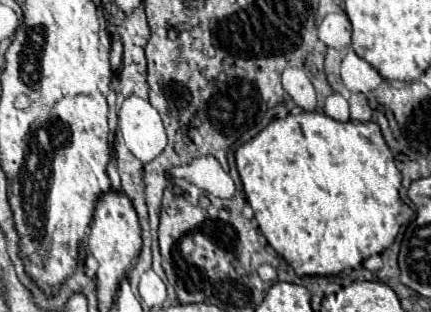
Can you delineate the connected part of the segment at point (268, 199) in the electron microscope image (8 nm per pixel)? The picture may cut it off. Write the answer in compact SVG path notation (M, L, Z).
M315 110L313 112L287 114L285 118L273 120L255 138L251 138L241 148L237 148L235 160L237 160L237 170L239 170L239 176L241 176L241 182L243 182L247 202L255 212L255 220L259 224L261 234L267 238L269 246L291 264L291 268L295 270L297 276L335 276L335 274L343 274L343 272L351 272L351 270L359 268L365 258L369 258L373 254L381 254L383 250L387 250L393 244L399 228L414 215L413 210L399 196L401 172L397 170L393 154L391 154L389 146L385 144L383 134L381 134L381 130L375 122L355 122L355 120L337 122L337 120L329 118L327 114L315 112Z

